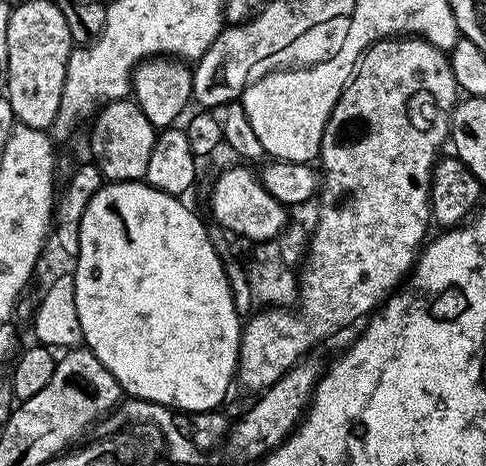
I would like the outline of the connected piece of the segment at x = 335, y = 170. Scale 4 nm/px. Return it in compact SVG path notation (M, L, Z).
M397 36L389 40L379 40L373 46L369 46L367 51L363 53L354 76L344 88L343 93L339 95L338 102L335 103L335 108L331 112L331 117L327 120L321 138L318 159L323 160L324 173L322 172L321 176L321 191L317 196L317 201L319 200L319 217L315 220L315 230L313 226L313 231L310 233L310 244L307 246L306 257L301 264L303 269L297 274L297 311L299 310L299 316L294 316L294 311L284 310L282 307L268 307L266 310L256 311L250 317L252 320L248 324L246 321L242 325L239 333L238 383L243 383L249 391L255 392L254 394L272 388L293 365L299 363L310 353L307 351L318 340L323 340L326 336L331 336L334 332L349 327L354 320L360 319L359 321L362 321L364 318L370 317L382 305L384 299L396 291L407 279L409 273L414 269L416 259L424 247L425 241L428 239L427 227L432 227L433 224L430 202L431 173L436 161L439 160L441 153L444 151L444 149L442 150L443 143L445 145L448 143L451 130L451 112L455 109L456 103L455 79L453 78L448 53L444 49L433 46L429 41L417 36Z

